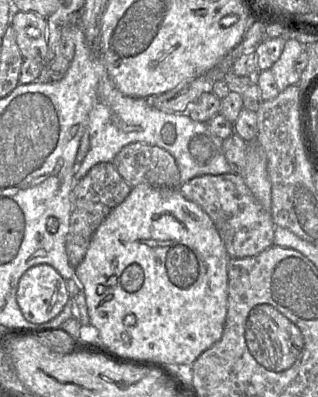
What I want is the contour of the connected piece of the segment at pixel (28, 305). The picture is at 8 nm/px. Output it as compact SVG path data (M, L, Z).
M48 264L35 265L21 276L16 300L27 321L47 323L63 310L68 301L66 280Z

